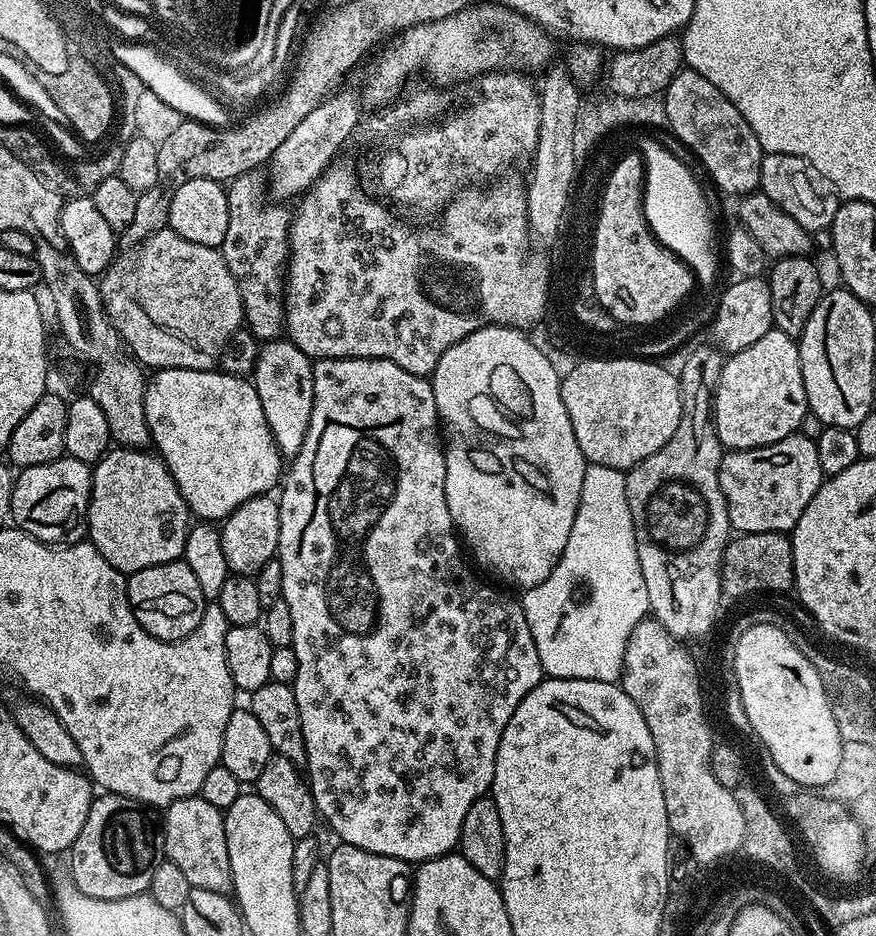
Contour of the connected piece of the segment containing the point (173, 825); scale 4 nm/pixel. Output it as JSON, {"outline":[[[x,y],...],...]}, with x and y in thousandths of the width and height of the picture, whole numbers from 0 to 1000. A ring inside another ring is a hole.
{"outline":[[[226,848],[213,850],[191,860],[188,872],[185,872],[187,890],[187,915],[217,942],[219,949],[244,951],[259,954],[265,947],[263,934],[263,908],[258,908],[258,882],[255,866]]]}

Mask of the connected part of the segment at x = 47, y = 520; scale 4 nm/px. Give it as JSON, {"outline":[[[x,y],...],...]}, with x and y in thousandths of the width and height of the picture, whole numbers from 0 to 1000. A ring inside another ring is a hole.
{"outline":[[[76,485],[62,494],[48,494],[48,498],[22,501],[14,514],[14,546],[11,556],[17,563],[32,568],[49,581],[89,581],[97,576],[100,566],[100,537],[105,527],[105,500],[89,489]]]}

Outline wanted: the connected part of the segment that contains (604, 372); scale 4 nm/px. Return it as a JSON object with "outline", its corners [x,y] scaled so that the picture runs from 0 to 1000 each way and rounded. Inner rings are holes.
{"outline":[[[704,380],[703,384],[676,384],[666,392],[652,390],[648,399],[643,399],[639,407],[639,420],[642,421],[642,429],[646,434],[646,442],[651,442],[651,451],[655,455],[655,468],[660,468],[660,476],[664,481],[668,493],[671,496],[682,496],[683,498],[696,498],[697,500],[707,500],[716,502],[723,500],[725,496],[731,496],[737,489],[742,489],[742,485],[747,485],[751,481],[756,481],[756,476],[760,476],[760,472],[765,472],[765,468],[769,468],[769,459],[774,459],[774,451],[781,446],[781,422],[776,420],[776,407],[773,399],[767,397],[763,393],[757,393],[756,388],[744,382],[718,382],[717,380]]]}

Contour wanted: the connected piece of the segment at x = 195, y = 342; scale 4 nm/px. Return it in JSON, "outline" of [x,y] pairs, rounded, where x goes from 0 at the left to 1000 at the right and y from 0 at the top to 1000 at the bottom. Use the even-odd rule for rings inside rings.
{"outline":[[[193,243],[171,250],[152,265],[140,266],[112,302],[124,344],[137,354],[146,375],[169,395],[216,393],[241,397],[252,388],[265,359],[280,345],[274,307],[258,284],[255,268],[212,259]]]}

